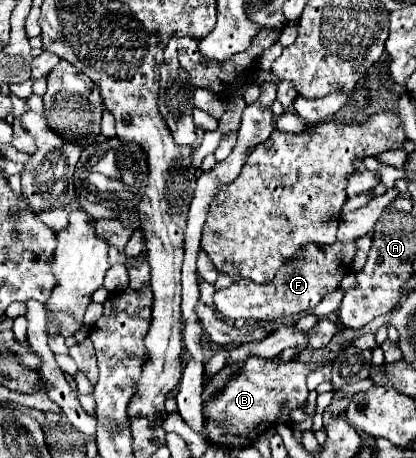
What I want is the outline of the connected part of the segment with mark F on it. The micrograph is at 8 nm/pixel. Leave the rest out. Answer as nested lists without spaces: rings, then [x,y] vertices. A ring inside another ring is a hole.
[[[334,242],[332,246],[306,244],[298,254],[298,262],[284,266],[276,278],[268,284],[256,284],[246,278],[236,278],[236,282],[214,294],[216,314],[224,320],[258,320],[268,322],[282,316],[294,316],[304,310],[314,308],[328,292],[340,286],[340,278],[352,272],[350,264],[356,254],[354,242]]]

